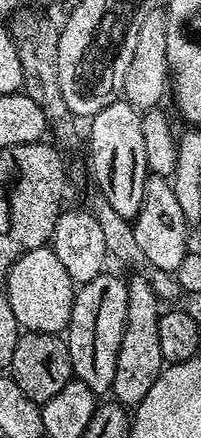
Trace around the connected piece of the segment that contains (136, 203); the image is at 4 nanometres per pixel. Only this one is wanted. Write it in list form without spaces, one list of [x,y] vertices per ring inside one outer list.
[[[118,99],[110,103],[110,107],[102,107],[90,119],[92,125],[86,129],[86,145],[88,141],[88,153],[92,156],[92,173],[96,176],[95,188],[105,197],[116,212],[127,219],[135,219],[142,207],[142,195],[146,187],[146,179],[150,176],[147,167],[145,140],[142,139],[142,127],[140,126],[141,114],[129,101]]]

